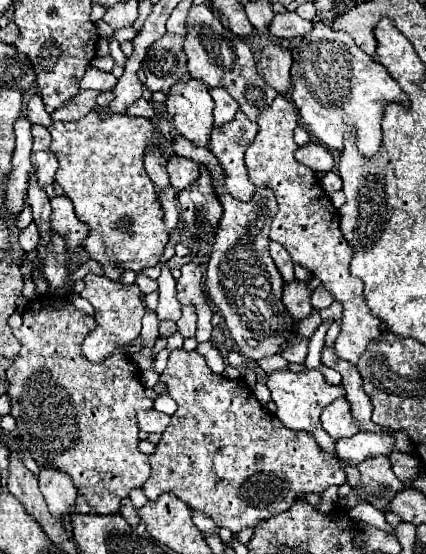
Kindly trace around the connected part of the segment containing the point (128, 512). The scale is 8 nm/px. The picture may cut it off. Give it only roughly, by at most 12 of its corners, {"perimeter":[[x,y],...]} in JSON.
{"perimeter":[[130,498],[120,504],[120,514],[128,524],[138,524],[140,516]]}

